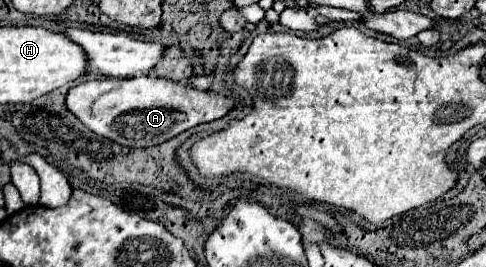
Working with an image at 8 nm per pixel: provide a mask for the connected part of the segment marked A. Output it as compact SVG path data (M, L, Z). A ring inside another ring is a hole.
M154 75L132 79L96 79L68 91L68 109L96 135L128 147L154 147L196 125L216 121L236 107L234 97L214 91L198 91L188 83L178 83Z

